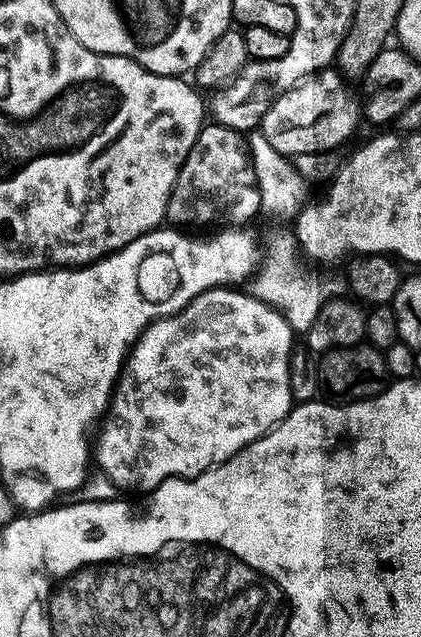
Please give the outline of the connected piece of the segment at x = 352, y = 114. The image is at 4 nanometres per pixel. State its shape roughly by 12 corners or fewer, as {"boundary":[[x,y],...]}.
{"boundary":[[325,69],[275,96],[258,130],[289,157],[341,148],[362,123]]}

